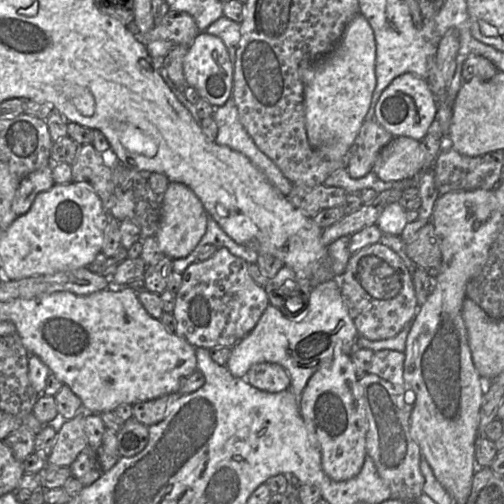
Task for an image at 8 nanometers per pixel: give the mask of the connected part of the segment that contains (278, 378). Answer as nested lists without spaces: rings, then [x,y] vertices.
[[[258,363],[251,366],[244,379],[253,387],[278,393],[290,388],[291,378],[288,371],[275,363]]]

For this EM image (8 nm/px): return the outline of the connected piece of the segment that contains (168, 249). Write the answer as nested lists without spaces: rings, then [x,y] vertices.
[[[171,182],[161,197],[160,221],[155,239],[161,251],[172,260],[188,256],[207,230],[208,213],[196,194],[185,184]]]

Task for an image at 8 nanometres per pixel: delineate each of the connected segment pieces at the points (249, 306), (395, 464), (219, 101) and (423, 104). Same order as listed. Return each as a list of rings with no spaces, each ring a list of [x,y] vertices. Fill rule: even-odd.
[[[227,248],[218,251],[206,261],[195,261],[182,274],[182,284],[176,293],[173,316],[176,319],[175,333],[194,347],[211,349],[233,347],[248,335],[269,305],[264,287],[258,285],[248,272],[249,263],[233,255]]]
[[[381,350],[376,352],[369,372],[359,377],[363,389],[369,428],[366,435],[367,454],[377,466],[380,477],[389,486],[393,498],[416,502],[423,494],[425,478],[420,470],[422,453],[410,432],[410,417],[416,394],[403,378],[404,352]]]
[[[201,32],[194,39],[184,57],[183,72],[187,84],[195,88],[200,97],[215,108],[223,106],[232,94],[234,65],[226,45],[217,36]]]
[[[405,73],[395,78],[381,94],[375,119],[394,137],[411,137],[422,141],[436,119],[438,105],[427,80],[416,74]]]

